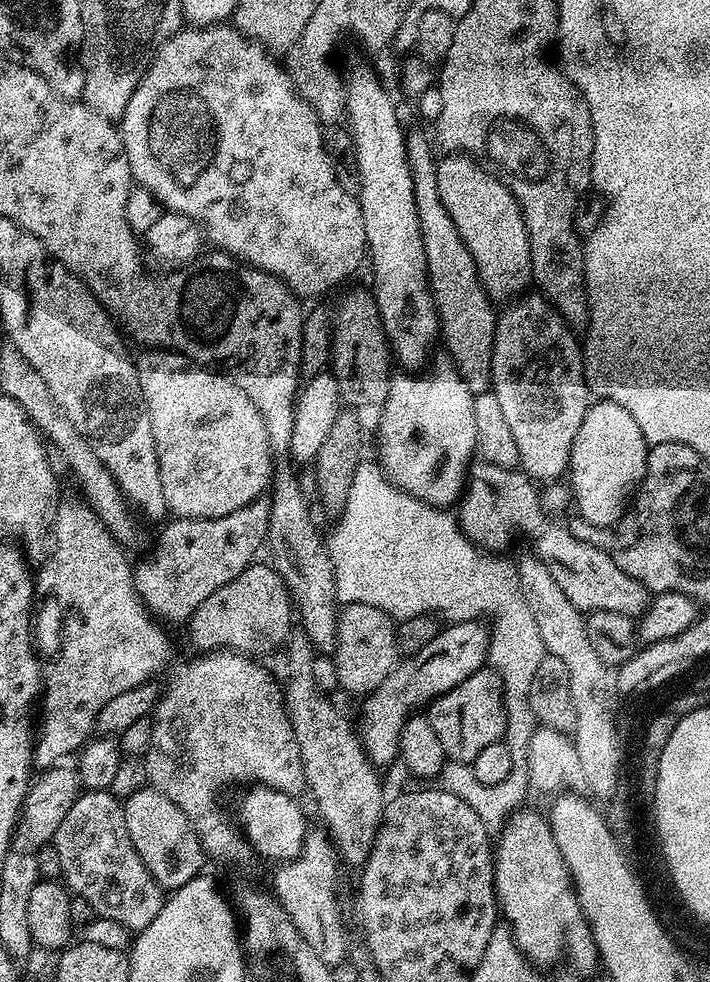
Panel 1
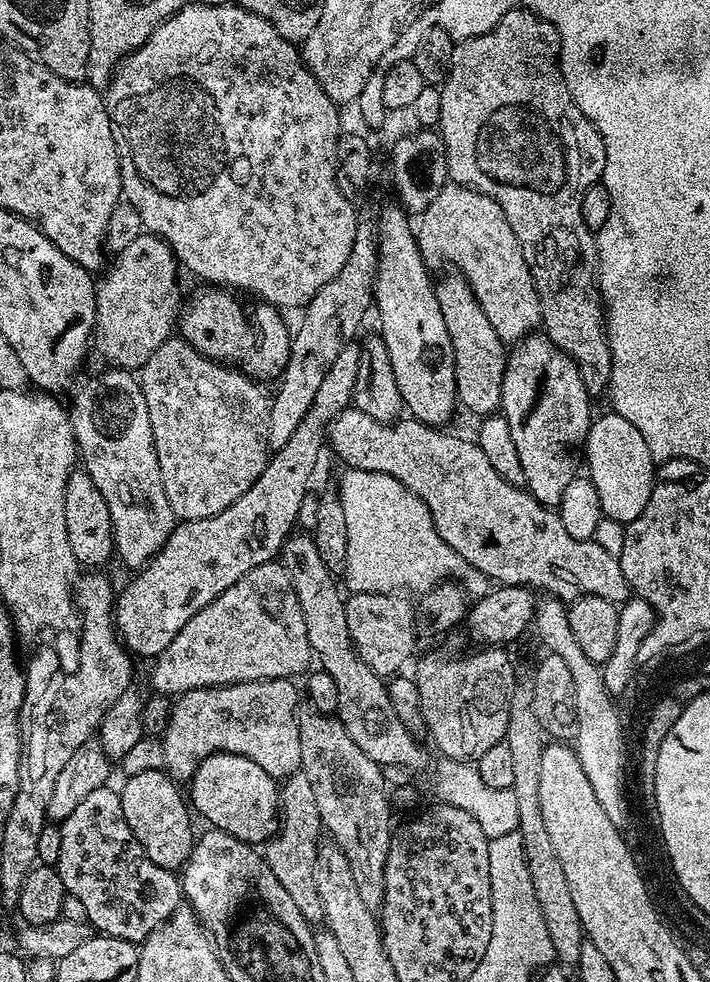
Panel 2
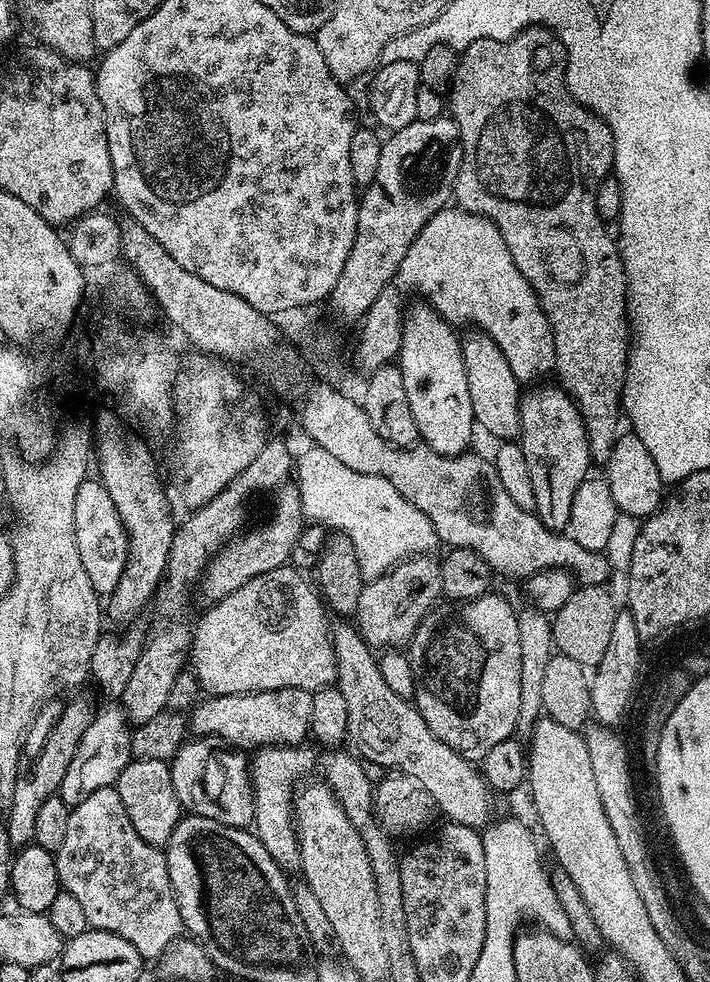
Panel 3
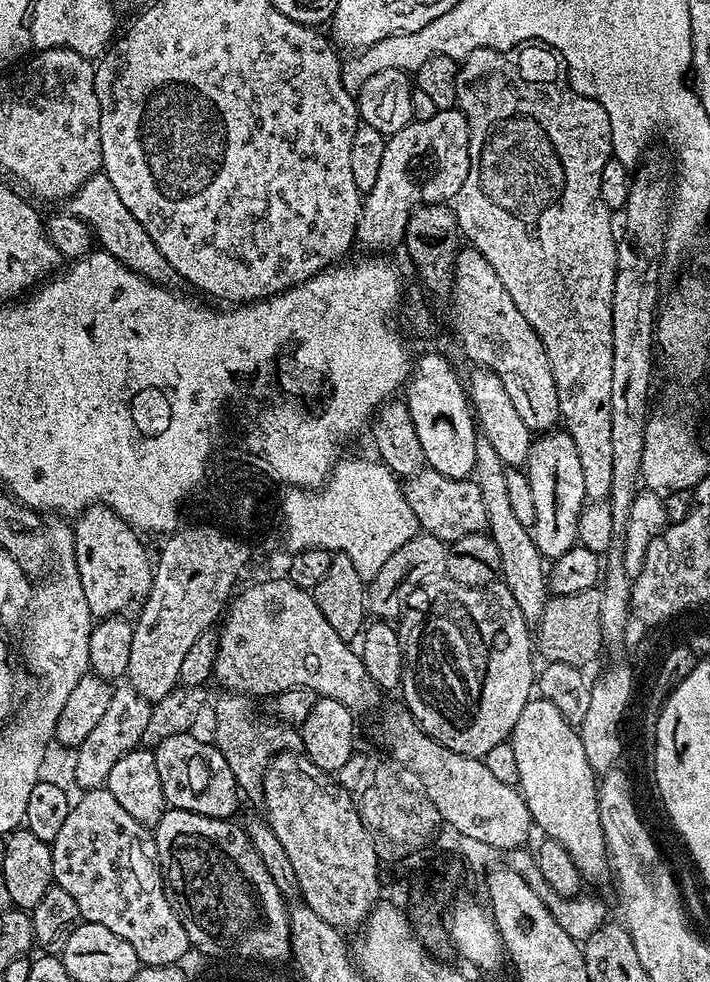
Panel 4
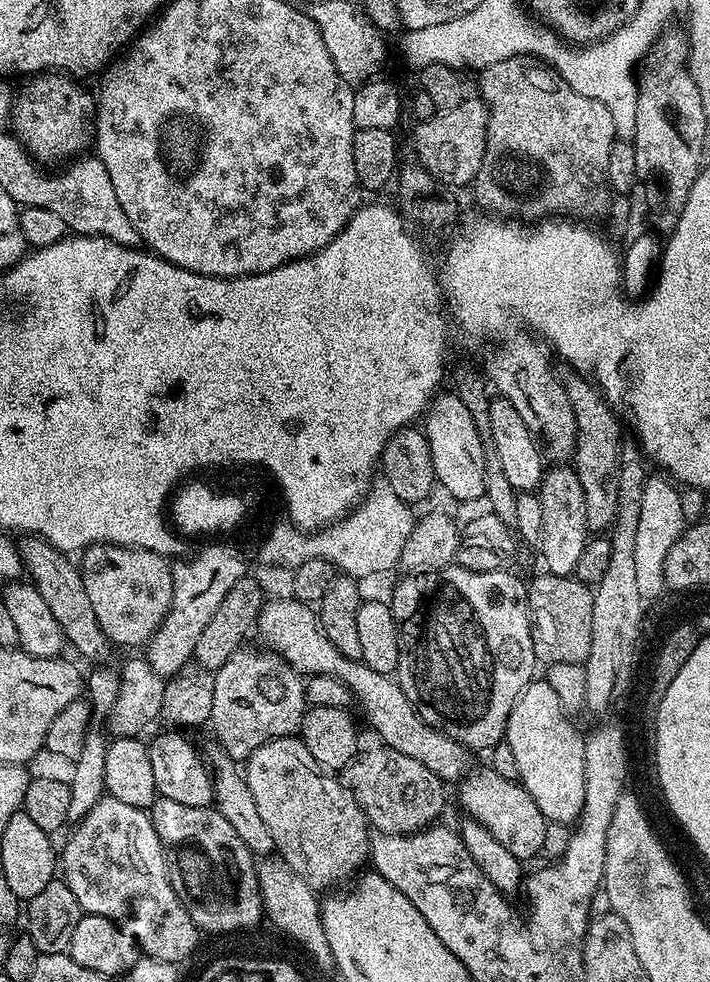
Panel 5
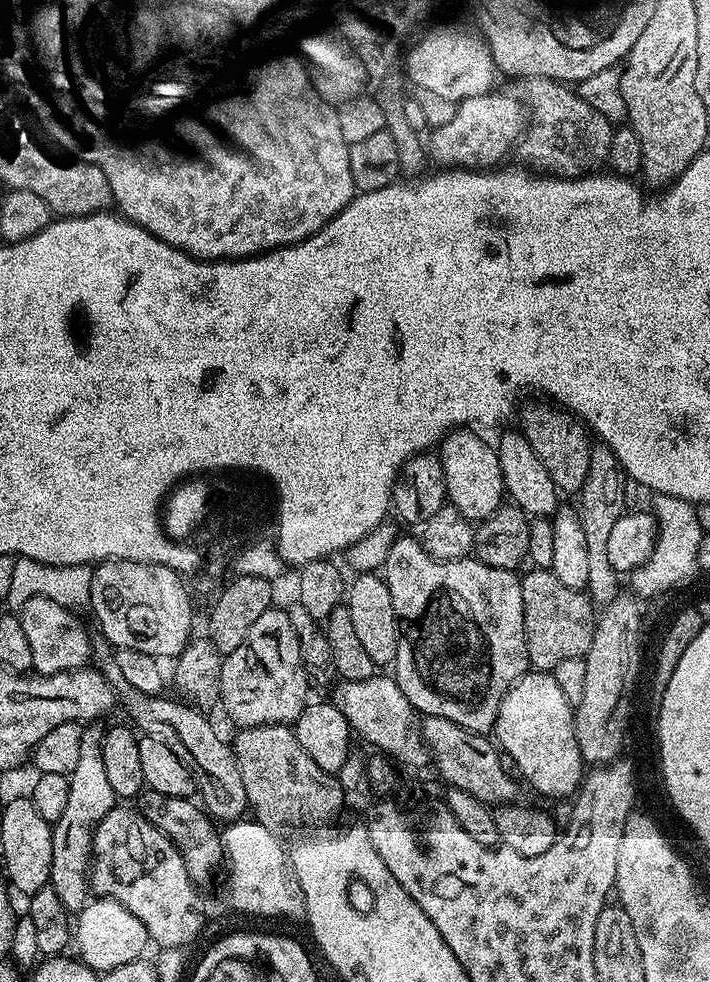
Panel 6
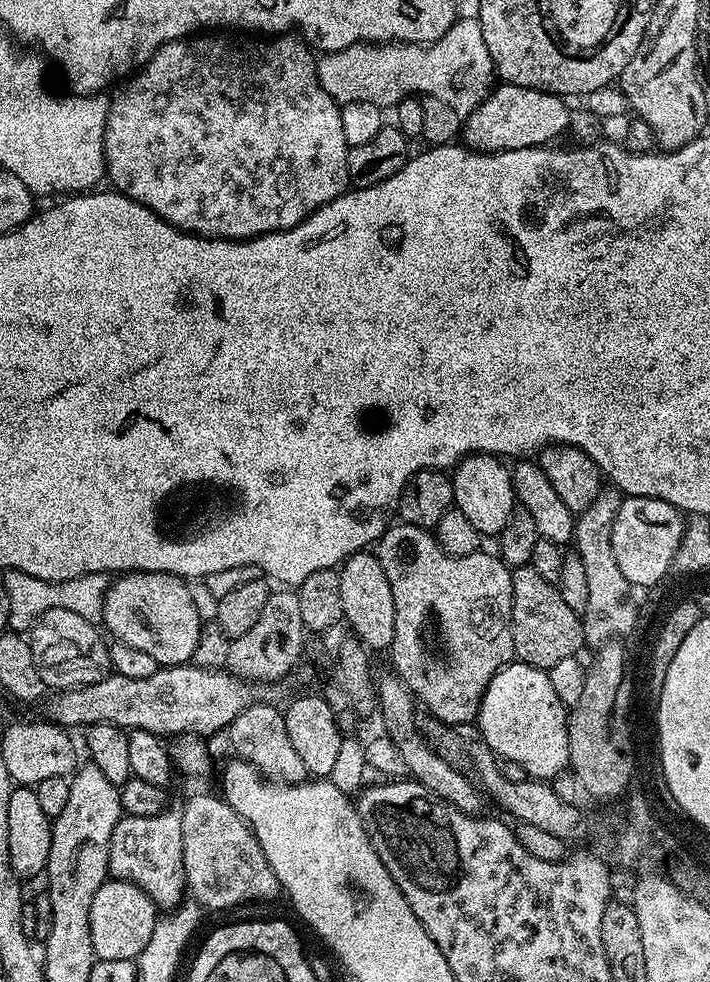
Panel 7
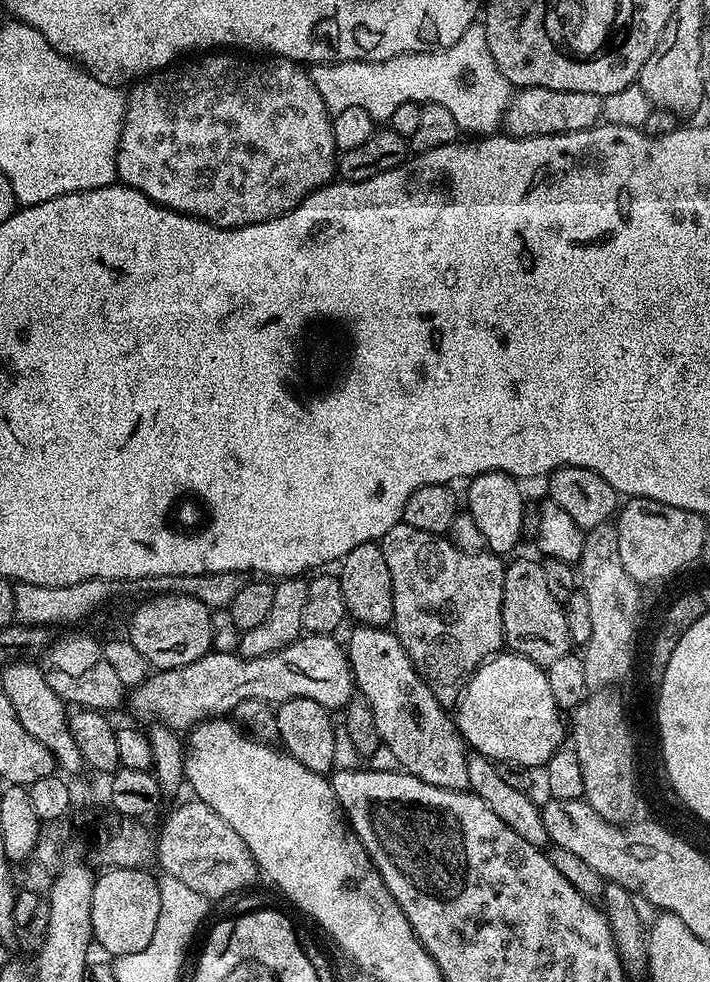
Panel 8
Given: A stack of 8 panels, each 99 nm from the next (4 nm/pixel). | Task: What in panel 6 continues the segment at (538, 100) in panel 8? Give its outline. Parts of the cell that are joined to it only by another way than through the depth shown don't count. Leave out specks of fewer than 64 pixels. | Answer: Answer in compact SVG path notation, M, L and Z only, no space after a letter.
M489 90L482 94L467 96L466 99L459 101L456 105L454 118L442 126L432 128L430 134L432 137L426 140L426 148L430 153L431 159L437 160L437 165L451 166L454 168L470 168L473 170L492 170L501 163L500 159L507 154L508 150L517 145L517 142L523 137L526 131L526 108L523 103L520 104L512 96L507 96L504 92Z

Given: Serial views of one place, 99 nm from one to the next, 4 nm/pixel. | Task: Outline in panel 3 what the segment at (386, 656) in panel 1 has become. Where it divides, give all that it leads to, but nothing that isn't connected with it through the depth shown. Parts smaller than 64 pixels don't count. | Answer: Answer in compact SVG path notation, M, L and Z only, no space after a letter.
M432 554L409 556L383 576L373 576L365 583L362 594L358 594L355 627L371 649L399 649L411 640L416 627L440 595L440 560Z

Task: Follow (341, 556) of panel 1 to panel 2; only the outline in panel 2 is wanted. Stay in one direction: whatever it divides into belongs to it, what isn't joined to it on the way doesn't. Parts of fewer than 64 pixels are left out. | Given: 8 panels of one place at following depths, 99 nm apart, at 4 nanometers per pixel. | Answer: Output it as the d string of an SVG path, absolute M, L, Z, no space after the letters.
M348 468L345 476L340 480L338 495L342 502L342 510L346 510L346 535L350 537L350 542L346 546L346 562L342 573L343 583L348 583L347 591L369 592L378 594L379 592L391 592L393 594L408 593L423 594L436 587L438 584L451 581L453 578L460 578L465 572L462 587L469 597L479 598L490 591L490 581L481 572L466 571L463 558L446 542L442 542L442 534L434 526L434 518L430 510L422 502L422 498L415 496L402 482L390 478L390 474L380 474L370 470L358 470Z

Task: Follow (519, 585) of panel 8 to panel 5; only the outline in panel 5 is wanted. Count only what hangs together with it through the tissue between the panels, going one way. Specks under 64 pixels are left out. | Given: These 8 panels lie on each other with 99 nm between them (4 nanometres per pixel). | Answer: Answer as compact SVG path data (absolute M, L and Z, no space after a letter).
M543 574L528 584L528 617L532 623L534 654L541 665L558 662L583 664L590 654L590 626L594 622L593 589L575 575Z

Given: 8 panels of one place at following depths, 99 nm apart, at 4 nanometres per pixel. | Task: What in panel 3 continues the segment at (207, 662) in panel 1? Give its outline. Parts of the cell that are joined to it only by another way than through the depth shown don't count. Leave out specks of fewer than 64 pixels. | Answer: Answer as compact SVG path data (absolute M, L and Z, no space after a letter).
M297 688L214 696L197 703L191 709L190 728L197 737L219 738L225 745L236 750L255 750L264 747L265 744L300 746L309 735L311 701L311 692Z

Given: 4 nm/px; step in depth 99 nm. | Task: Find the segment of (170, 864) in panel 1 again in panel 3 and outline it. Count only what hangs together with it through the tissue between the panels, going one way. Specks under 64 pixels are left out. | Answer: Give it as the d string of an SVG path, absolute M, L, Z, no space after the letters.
M133 759L126 770L122 770L114 787L118 798L122 798L122 806L126 806L126 814L130 814L130 822L134 822L134 830L138 830L138 838L142 838L147 844L167 845L170 834L174 834L174 826L178 826L182 815L180 803L174 794L169 761Z

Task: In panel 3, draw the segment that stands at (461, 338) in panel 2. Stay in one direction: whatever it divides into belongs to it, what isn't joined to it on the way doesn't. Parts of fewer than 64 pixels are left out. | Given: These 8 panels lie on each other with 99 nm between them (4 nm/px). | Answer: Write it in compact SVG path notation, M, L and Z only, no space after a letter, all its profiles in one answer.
M479 330L469 331L469 336L466 335L462 340L462 358L466 362L466 383L470 386L470 406L472 407L472 418L473 421L477 425L480 424L485 428L486 431L489 432L492 436L497 436L495 439L500 442L512 442L517 439L520 435L520 398L522 395L522 384L521 381L518 381L514 378L514 370L510 370L510 362L506 362L506 357L502 354L502 350L498 350L498 344L494 342L492 338L490 338L484 332Z

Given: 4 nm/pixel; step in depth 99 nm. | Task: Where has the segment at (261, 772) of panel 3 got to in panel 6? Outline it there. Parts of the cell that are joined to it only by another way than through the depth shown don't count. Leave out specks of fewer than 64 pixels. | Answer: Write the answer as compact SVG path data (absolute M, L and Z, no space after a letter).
M270 607L246 633L238 650L227 653L221 662L219 703L240 728L263 724L291 725L309 703L308 672L300 653L300 636L283 608Z

